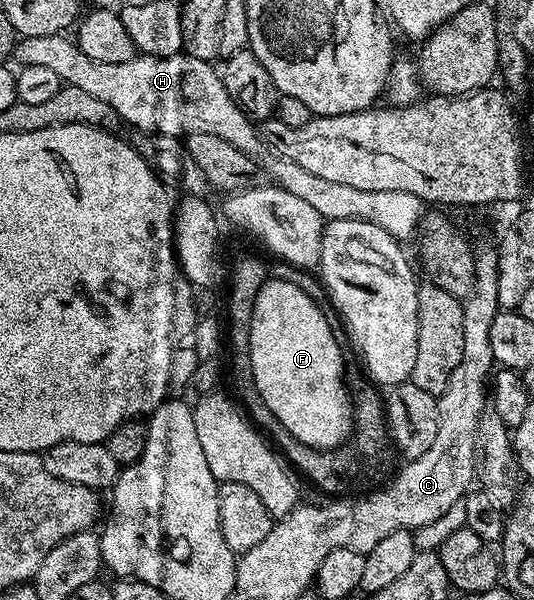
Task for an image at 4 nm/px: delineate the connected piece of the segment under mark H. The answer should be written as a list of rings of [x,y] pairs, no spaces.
[[[57,33],[56,35],[40,35],[39,37],[23,37],[16,45],[16,61],[19,66],[39,65],[48,67],[65,84],[72,87],[80,87],[80,91],[88,91],[96,99],[103,103],[108,103],[112,111],[123,122],[127,121],[130,125],[135,125],[138,131],[146,135],[163,133],[169,137],[179,139],[185,138],[188,133],[203,133],[204,135],[220,135],[227,143],[232,143],[240,151],[251,157],[253,161],[260,162],[261,168],[270,172],[269,180],[279,186],[284,191],[290,191],[300,199],[308,199],[312,207],[326,221],[343,221],[352,219],[353,221],[367,221],[376,223],[388,235],[392,235],[395,241],[405,242],[405,237],[413,238],[416,230],[424,216],[424,202],[416,195],[408,195],[404,191],[360,191],[360,187],[347,187],[345,183],[332,183],[329,179],[320,179],[313,171],[304,171],[297,163],[292,163],[292,159],[281,155],[262,158],[268,148],[261,132],[256,128],[255,122],[246,116],[246,112],[235,103],[232,95],[224,87],[219,70],[213,69],[214,65],[209,61],[201,61],[192,58],[189,54],[181,51],[171,57],[151,57],[145,55],[135,55],[124,63],[102,63],[97,59],[90,59],[88,55],[78,49],[73,40],[70,41],[66,35]]]

